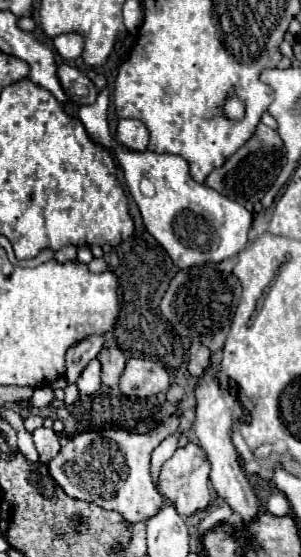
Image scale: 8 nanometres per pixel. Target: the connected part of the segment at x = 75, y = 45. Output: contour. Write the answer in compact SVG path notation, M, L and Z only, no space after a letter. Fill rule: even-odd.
M70 31L70 33L62 33L58 37L54 37L54 47L56 51L68 59L68 61L74 61L82 55L84 51L84 35L78 33L78 31Z

